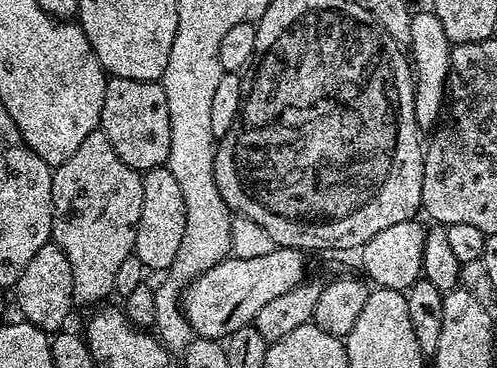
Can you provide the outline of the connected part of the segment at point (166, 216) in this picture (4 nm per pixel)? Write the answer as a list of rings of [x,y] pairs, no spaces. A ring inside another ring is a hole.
[[[166,165],[158,166],[143,174],[141,192],[141,220],[137,224],[135,253],[148,271],[170,271],[173,260],[177,260],[177,248],[181,248],[181,239],[185,236],[185,196],[173,172]]]

